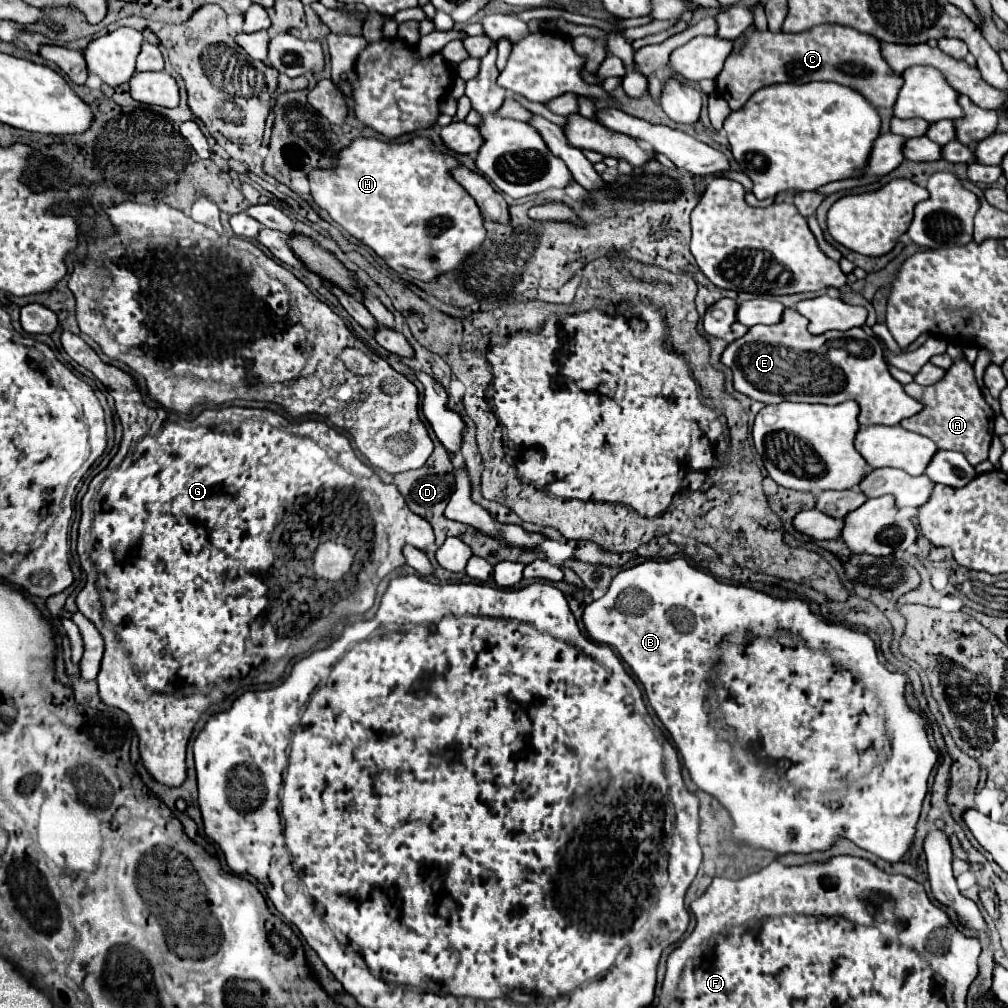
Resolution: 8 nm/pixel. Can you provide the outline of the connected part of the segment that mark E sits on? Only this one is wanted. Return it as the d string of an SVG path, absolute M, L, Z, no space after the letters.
M786 310L780 324L774 326L752 326L746 336L734 340L722 354L722 362L732 368L734 388L754 400L764 404L780 402L818 402L818 404L840 404L844 400L856 400L860 404L858 422L862 426L882 424L896 426L904 418L918 414L924 404L910 398L902 384L894 380L884 364L884 354L876 338L868 338L862 328L852 328L848 332L826 332L822 336L812 336L808 332L808 320L794 310Z

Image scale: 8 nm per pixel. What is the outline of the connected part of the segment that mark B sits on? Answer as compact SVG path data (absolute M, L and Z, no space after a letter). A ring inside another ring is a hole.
M676 558L676 560L664 560L664 562L658 562L658 560L646 560L646 562L642 562L642 564L638 564L638 566L632 566L632 568L628 568L628 570L622 570L622 572L618 572L618 574L616 574L616 576L614 576L614 578L612 578L612 584L610 584L610 588L608 588L608 592L606 592L606 594L604 594L604 596L602 596L602 598L600 598L600 600L594 600L594 602L590 602L590 604L588 604L588 606L586 606L586 610L584 610L584 624L586 624L586 630L588 630L588 636L590 636L590 638L592 638L592 640L596 640L596 642L600 642L600 644L608 644L608 646L612 646L612 648L614 648L614 650L616 650L616 652L618 652L618 654L620 654L620 656L622 656L622 660L624 660L624 662L626 662L626 664L628 664L628 666L630 666L630 668L632 668L632 672L634 672L634 674L636 674L636 678L638 678L638 680L640 680L640 682L642 682L642 686L644 686L644 690L646 690L646 696L648 696L648 702L650 702L650 706L652 706L652 708L654 708L654 712L656 712L656 716L658 716L658 718L660 718L660 722L662 722L662 724L664 724L664 726L666 726L666 728L668 728L668 732L670 732L670 736L672 736L672 740L674 740L674 744L676 744L676 748L678 748L678 753L680 753L680 754L679 754L679 755L680 755L680 757L681 757L681 759L682 759L682 763L683 763L683 766L684 766L684 767L685 767L685 768L686 768L686 769L688 769L688 772L689 772L689 774L690 774L690 778L691 778L691 781L692 781L692 782L693 782L693 784L696 784L696 788L698 788L698 790L700 790L700 789L699 789L699 788L702 788L702 790L704 790L704 791L702 791L702 790L700 790L700 792L702 792L702 794L712 794L712 796L714 796L714 798L718 798L718 800L720 800L720 804L722 804L722 806L724 806L724 808L726 808L726 810L728 810L728 812L730 812L730 816L732 816L732 838L734 838L734 842L736 842L736 844L744 844L744 846L750 846L750 848L754 848L754 850L760 850L760 848L762 848L762 850L772 850L772 852L776 852L776 854L780 854L780 856L782 856L782 854L812 854L812 852L826 852L826 850L830 850L830 848L832 848L832 844L834 844L834 842L836 842L836 838L842 838L842 836L848 836L848 834L846 834L846 830L850 830L850 826L854 826L854 832L852 832L852 840L854 840L854 842L856 842L856 844L858 844L858 846L860 846L860 848L864 848L864 850L868 850L868 852L872 852L872 854L876 854L876 856L880 856L880 858L884 858L884 860L888 860L888 862L900 862L900 860L902 860L902 856L904 856L904 854L906 854L906 852L908 852L908 850L910 850L910 846L912 846L912 840L914 840L914 834L916 834L916 822L918 822L918 818L920 818L920 808L922 808L922 802L924 802L924 796L926 796L926 792L928 792L928 776L930 776L930 772L932 772L932 768L934 768L934 764L936 764L936 762L938 762L938 754L936 754L936 750L934 750L934 748L932 748L932 746L930 746L930 742L928 742L928 738L927 738L927 735L926 735L926 726L927 726L927 725L928 725L928 723L927 723L927 722L926 722L926 720L925 720L925 718L924 718L924 715L922 715L922 713L921 713L921 712L920 712L920 711L919 711L919 712L918 712L918 710L914 710L914 708L912 708L912 706L910 706L910 704L908 704L908 702L906 702L906 698L904 698L904 688L906 688L906 682L908 682L908 678L906 678L906 674L902 674L902 672L898 672L898 670L896 670L896 672L890 672L890 670L888 670L888 668L886 668L886 666L882 666L882 664L880 664L880 662L878 662L878 656L876 656L876 642L874 642L874 640L872 640L872 638L870 638L870 636L868 636L868 634L866 634L866 632L858 632L858 630L852 630L852 628L848 628L848 626L842 626L842 624L828 624L828 622L824 622L824 620L822 620L822 618L820 618L820 616L816 616L816 614L812 614L812 610L810 610L810 606L808 606L808 602L804 602L804 600L798 600L798 598L776 598L776 596L770 596L770 594L766 594L766 592L762 592L762 590L754 590L754 588L748 588L748 586L742 586L742 584L740 584L740 586L732 586L732 584L724 584L724 582L718 582L718 580L716 580L716 578L714 578L714 576L710 576L710 574L706 574L706 572L702 572L702 570L696 570L696 568L694 568L694 566L690 566L690 564L688 564L688 562L686 562L686 558ZM782 632L786 632L786 634L788 634L788 636L786 636L786 638L788 638L788 642L786 642L786 640L784 640L784 642L782 642L782 640L780 640L780 638L778 638L778 636L780 636L780 634L782 634ZM786 764L789 764L789 774L791 774L791 776L792 776L792 774L793 774L793 775L794 775L794 776L797 776L797 779L794 779L794 783L793 783L793 784L792 784L792 783L790 783L790 782L788 782L788 780L787 780L787 779L786 779L786 778L787 778L787 777L788 777L788 775L789 775L789 774L788 774L788 773L787 773L787 772L788 772L788 770L787 770L787 768L786 768ZM852 790L858 790L858 794L856 794L856 798L846 798L846 800L844 800L844 802L842 802L842 801L843 801L843 799L844 799L844 797L845 797L845 793L848 793L848 794L850 794L850 792L851 792L851 791L852 791ZM813 799L816 799L816 801L817 801L817 800L819 800L819 801L820 801L820 802L823 802L823 803L825 803L825 804L832 804L832 803L838 803L838 804L840 804L840 803L841 803L841 802L842 802L842 804L840 804L840 806L838 806L838 804L836 804L836 808L824 808L824 804L811 804L811 800L813 800ZM886 842L894 842L894 852L880 852L880 846L884 846L884 844L886 844Z

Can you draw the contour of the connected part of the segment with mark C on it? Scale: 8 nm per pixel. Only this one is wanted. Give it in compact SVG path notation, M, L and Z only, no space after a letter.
M818 24L816 28L798 34L774 34L760 30L746 34L740 52L730 54L724 64L724 70L718 78L718 92L732 110L738 110L750 100L750 96L758 88L780 82L806 84L812 80L830 80L854 88L874 106L888 108L896 104L898 90L902 88L902 78L898 78L898 72L892 72L892 68L882 56L880 40L856 32L856 28L852 26Z

